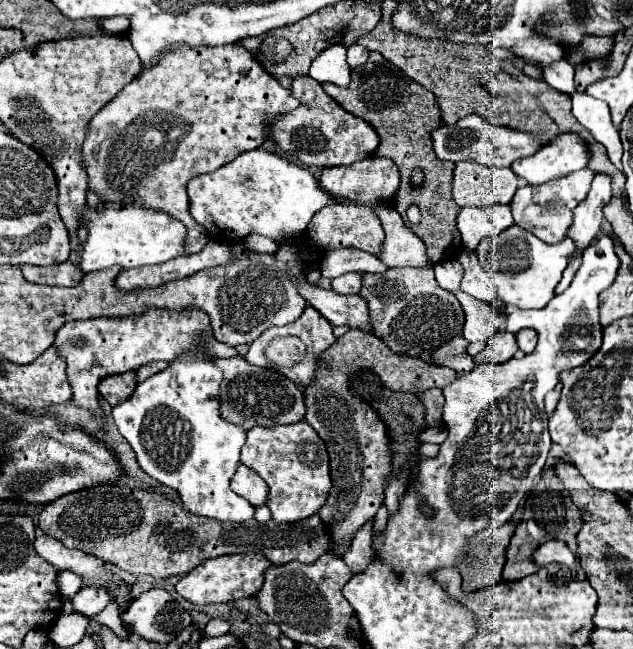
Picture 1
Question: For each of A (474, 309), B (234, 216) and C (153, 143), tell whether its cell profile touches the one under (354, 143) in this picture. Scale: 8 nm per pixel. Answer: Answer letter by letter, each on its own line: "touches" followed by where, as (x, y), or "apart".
A: apart
B: touches (298, 164)
C: touches (283, 112)

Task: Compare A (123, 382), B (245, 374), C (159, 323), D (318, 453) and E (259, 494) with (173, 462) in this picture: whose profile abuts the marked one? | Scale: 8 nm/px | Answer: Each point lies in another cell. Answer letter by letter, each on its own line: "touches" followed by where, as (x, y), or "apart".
A: touches (127, 398)
B: touches (219, 399)
C: touches (183, 355)
D: touches (242, 447)
E: touches (236, 492)

